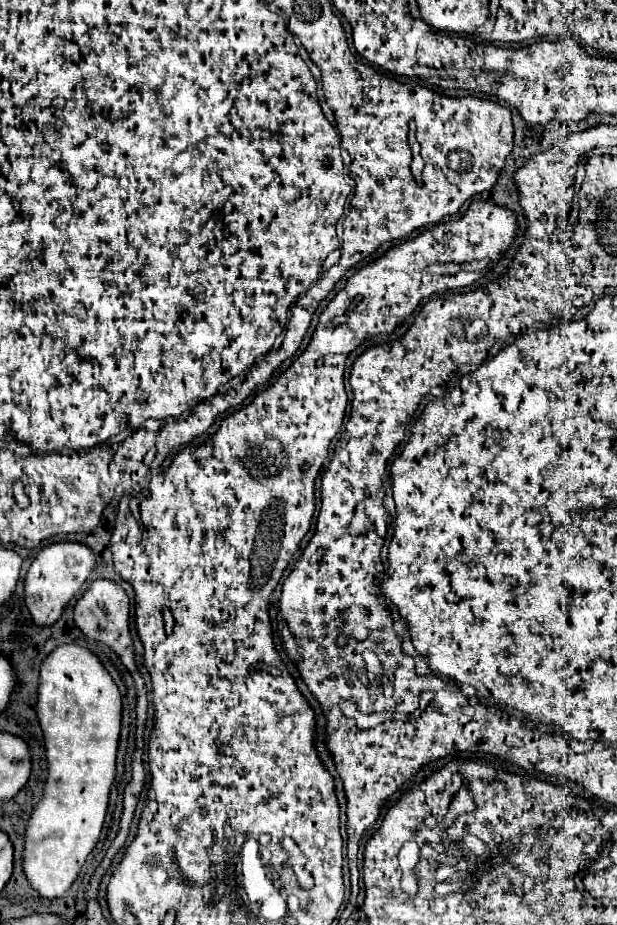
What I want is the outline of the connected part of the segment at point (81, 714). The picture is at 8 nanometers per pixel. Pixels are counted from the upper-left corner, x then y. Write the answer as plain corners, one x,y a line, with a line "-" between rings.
64,644
52,650
42,660
36,716
44,736
48,772
44,780
44,794
40,802
32,808
32,814
26,822
22,870
28,882
32,884
32,888
40,896
58,898
72,886
72,882
80,874
86,856
92,852
102,832
102,824
108,808
108,794
116,776
116,750
120,738
122,696
110,674
104,670
100,660
92,652
88,652
78,644

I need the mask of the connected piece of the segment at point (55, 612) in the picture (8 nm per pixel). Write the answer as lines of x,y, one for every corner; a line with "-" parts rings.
58,542
58,544
42,548
24,578
24,600
32,616
32,622
36,626
54,624
62,616
66,604
82,588
94,564
96,564
94,552
76,542

